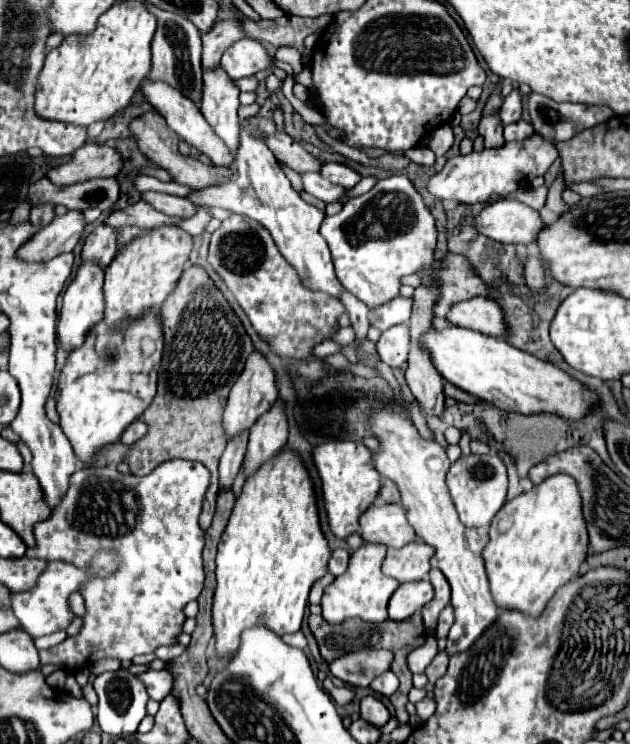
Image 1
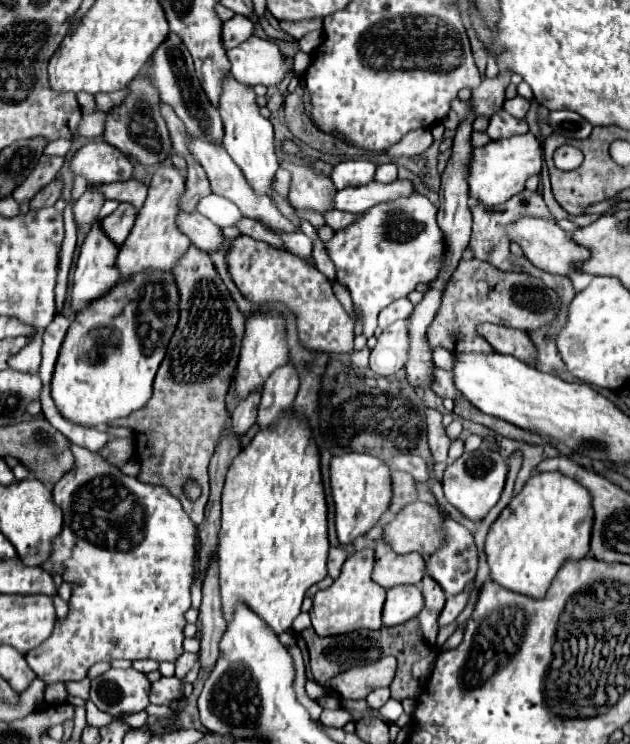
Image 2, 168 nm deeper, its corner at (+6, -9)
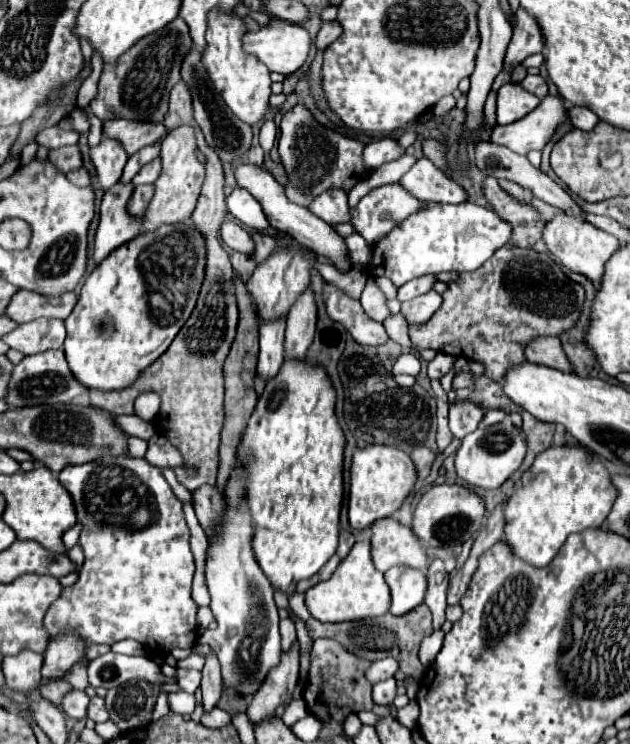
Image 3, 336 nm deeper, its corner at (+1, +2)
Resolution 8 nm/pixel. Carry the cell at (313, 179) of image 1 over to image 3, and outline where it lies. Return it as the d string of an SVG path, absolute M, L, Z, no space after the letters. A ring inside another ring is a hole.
M424 157L418 159L418 163L400 179L400 185L406 185L406 189L410 189L410 193L422 201L452 205L468 201L466 189L446 175L438 173L438 169L434 169L434 165L430 165L430 161Z

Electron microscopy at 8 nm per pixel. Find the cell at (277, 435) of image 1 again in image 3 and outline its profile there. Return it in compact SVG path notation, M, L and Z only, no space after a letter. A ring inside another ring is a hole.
M306 289L302 297L294 301L288 311L286 325L286 359L304 359L308 347L312 345L318 321L318 307L314 301L314 291Z

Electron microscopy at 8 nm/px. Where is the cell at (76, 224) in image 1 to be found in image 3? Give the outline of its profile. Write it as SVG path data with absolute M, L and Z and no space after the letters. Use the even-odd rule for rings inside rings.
M102 139L96 147L90 149L90 155L96 165L98 179L100 179L100 185L104 191L110 185L120 181L128 153L124 151L124 147L116 139Z

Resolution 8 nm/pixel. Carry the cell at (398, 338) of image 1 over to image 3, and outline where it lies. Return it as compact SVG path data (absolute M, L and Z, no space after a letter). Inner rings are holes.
M430 291L430 293L424 293L422 297L416 297L414 301L402 303L402 313L408 317L408 323L422 323L422 321L428 321L432 313L440 309L440 305L442 305L442 295L436 291Z

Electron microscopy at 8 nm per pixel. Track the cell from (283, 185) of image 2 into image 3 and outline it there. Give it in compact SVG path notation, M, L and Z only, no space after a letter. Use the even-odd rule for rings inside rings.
M268 156L264 160L264 164L266 165L267 169L273 175L273 177L278 181L281 185L286 185L286 173L282 165L275 164Z

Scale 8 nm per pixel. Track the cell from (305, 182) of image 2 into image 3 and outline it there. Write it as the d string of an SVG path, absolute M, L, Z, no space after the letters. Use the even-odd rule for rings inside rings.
M330 189L330 193L322 193L318 199L312 201L308 207L314 215L324 219L328 225L348 223L350 221L350 207L348 197L342 189Z

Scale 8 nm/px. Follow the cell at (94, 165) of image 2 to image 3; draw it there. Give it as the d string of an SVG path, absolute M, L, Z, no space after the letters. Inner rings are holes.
M110 119L104 123L104 137L114 137L126 149L126 153L136 153L138 149L156 143L166 135L162 123L152 121L132 121L132 119Z

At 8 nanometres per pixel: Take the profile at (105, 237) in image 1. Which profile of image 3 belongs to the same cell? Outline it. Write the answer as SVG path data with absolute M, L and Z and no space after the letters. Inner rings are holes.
M138 185L138 187L134 189L132 199L130 199L128 211L130 211L132 215L136 215L136 217L142 217L142 215L146 213L146 207L148 207L152 195L154 195L154 185Z

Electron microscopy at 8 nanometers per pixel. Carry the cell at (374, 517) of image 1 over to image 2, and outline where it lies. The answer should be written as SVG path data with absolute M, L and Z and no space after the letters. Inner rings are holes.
M411 502L399 514L395 514L383 528L383 540L397 554L419 552L423 558L437 548L433 540L433 524L437 524L437 512L425 502Z

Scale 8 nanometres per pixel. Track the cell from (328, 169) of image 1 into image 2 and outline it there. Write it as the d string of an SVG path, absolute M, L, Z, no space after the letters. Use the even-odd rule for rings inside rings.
M345 160L341 164L337 164L329 178L335 184L337 190L343 188L355 188L355 186L363 186L369 184L373 180L375 174L375 164L371 162L363 162L363 160Z

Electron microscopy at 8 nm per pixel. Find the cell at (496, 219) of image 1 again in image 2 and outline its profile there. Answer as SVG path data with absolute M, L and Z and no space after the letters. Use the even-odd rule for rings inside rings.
M535 216L517 218L515 222L511 222L507 226L507 236L509 236L511 242L521 246L527 260L531 260L537 268L541 268L545 272L551 272L551 274L571 276L571 274L575 274L573 262L589 258L589 252L585 252L585 248L581 248L579 244L573 244L573 240L569 240L569 236L553 220L535 218Z

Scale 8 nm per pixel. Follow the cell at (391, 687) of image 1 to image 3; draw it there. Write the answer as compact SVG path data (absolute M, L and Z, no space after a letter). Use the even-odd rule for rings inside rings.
M386 679L386 681L374 685L372 699L376 705L392 705L394 697L396 697L396 681L394 679Z

